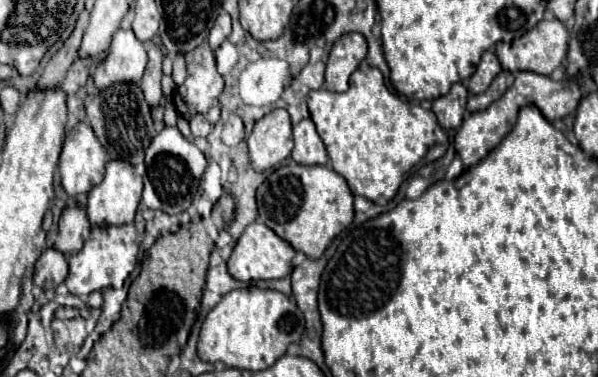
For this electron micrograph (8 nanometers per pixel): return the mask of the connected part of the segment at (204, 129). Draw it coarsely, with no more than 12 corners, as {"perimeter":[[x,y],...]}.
{"perimeter":[[203,115],[189,121],[193,137],[207,137],[211,123]]}

